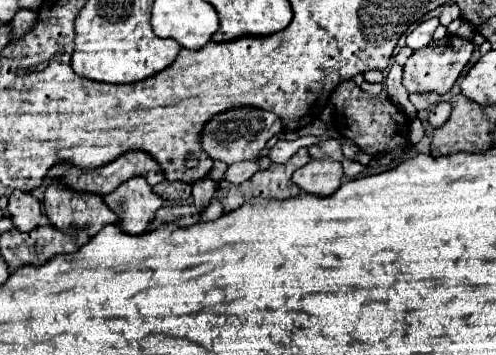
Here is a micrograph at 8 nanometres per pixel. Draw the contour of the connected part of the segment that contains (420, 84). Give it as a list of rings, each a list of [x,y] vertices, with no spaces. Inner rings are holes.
[[[447,35],[441,41],[433,41],[433,45],[427,45],[423,49],[415,51],[407,59],[405,73],[403,73],[403,87],[409,93],[415,93],[415,91],[437,91],[441,95],[447,93],[453,87],[453,83],[457,81],[457,77],[461,75],[461,71],[465,69],[465,65],[469,63],[473,49],[475,49],[475,45],[471,41],[455,37],[455,35]],[[439,43],[445,43],[445,45],[439,45]]]

